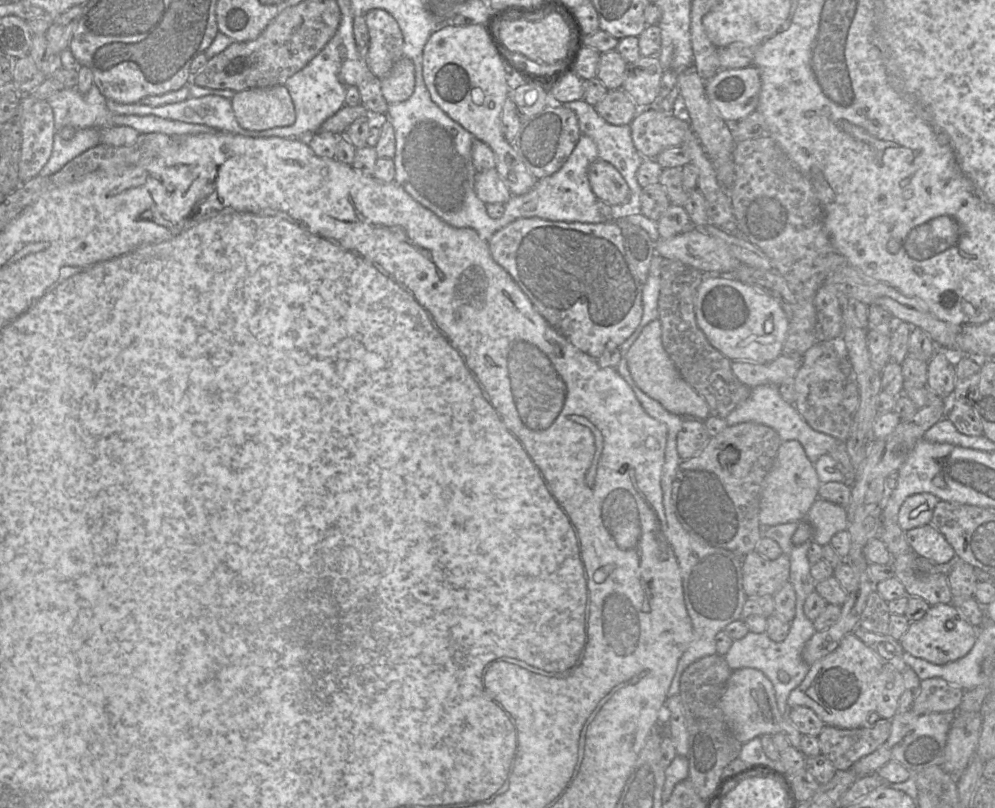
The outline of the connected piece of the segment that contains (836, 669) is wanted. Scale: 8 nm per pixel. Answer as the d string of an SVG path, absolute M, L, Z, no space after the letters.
M849 633L842 638L835 650L810 665L804 680L790 692L788 705L789 708L796 706L811 708L825 725L853 729L869 726L882 718L891 719L898 712L898 701L904 689L902 672L898 671L889 660L867 646L854 633Z

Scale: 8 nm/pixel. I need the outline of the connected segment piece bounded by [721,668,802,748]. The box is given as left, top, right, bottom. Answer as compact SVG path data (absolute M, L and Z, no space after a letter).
M740 668L732 671L721 697L721 709L732 733L742 744L764 734L783 733L791 746L800 747L802 733L794 726L788 715L781 714L773 684L758 669Z

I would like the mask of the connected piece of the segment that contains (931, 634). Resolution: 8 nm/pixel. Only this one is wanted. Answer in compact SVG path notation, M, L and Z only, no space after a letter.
M936 604L921 619L910 622L899 642L911 655L941 665L964 657L973 648L977 635L978 628L963 619L953 604Z

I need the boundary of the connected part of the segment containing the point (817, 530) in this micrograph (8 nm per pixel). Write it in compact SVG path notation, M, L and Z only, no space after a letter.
M817 498L811 505L805 520L813 528L813 541L826 545L832 536L847 529L847 510L823 498Z

